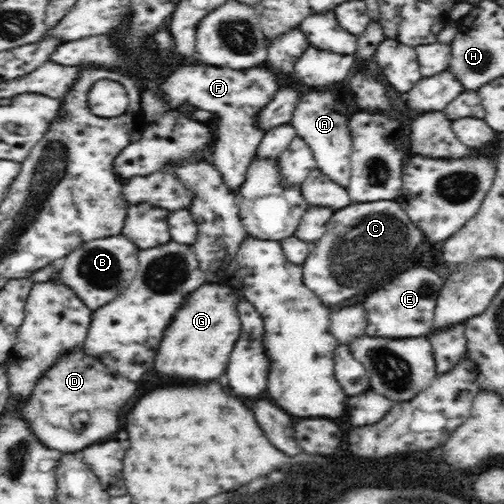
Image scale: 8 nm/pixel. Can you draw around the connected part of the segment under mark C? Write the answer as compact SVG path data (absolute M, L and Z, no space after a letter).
M377 200L376 203L352 203L346 208L332 214L327 229L322 238L310 247L310 254L302 265L304 284L327 306L334 307L344 304L350 298L370 292L374 286L380 288L389 283L392 274L398 274L413 260L414 248L424 240L422 230L416 227L410 217L401 208L401 205L393 200Z

